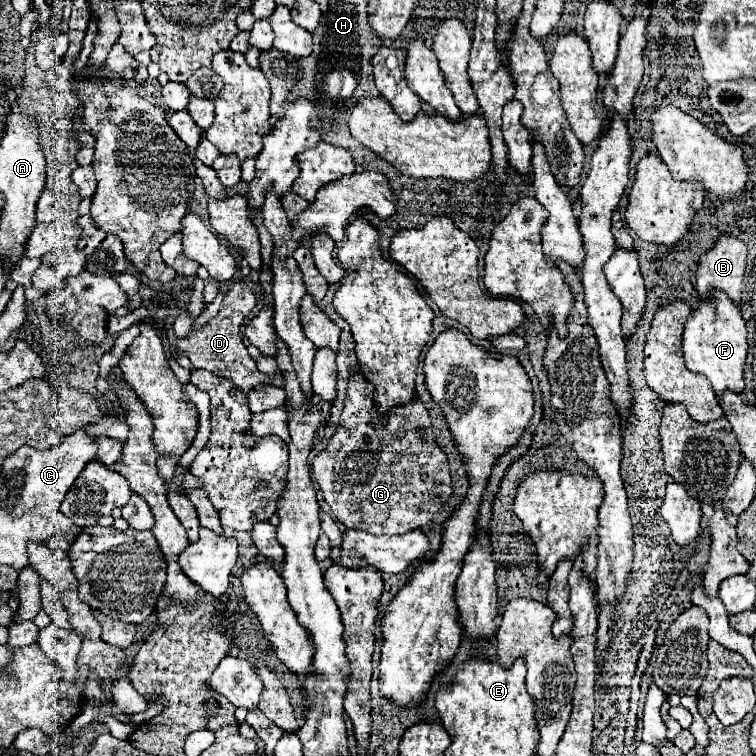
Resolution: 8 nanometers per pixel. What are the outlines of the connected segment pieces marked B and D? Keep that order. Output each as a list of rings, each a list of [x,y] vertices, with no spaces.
[[[720,237],[720,241],[700,257],[696,289],[702,299],[710,299],[710,291],[724,291],[736,307],[742,305],[742,283],[748,249],[740,239]]]
[[[234,279],[218,315],[212,317],[208,323],[204,323],[200,329],[192,329],[190,335],[176,337],[176,351],[180,355],[186,355],[196,369],[208,369],[220,377],[234,381],[234,385],[242,393],[248,393],[256,385],[272,385],[274,375],[266,375],[258,371],[256,361],[248,355],[246,345],[242,343],[240,325],[242,325],[242,319],[254,309],[254,305],[256,305],[254,291],[246,285],[244,279]]]

